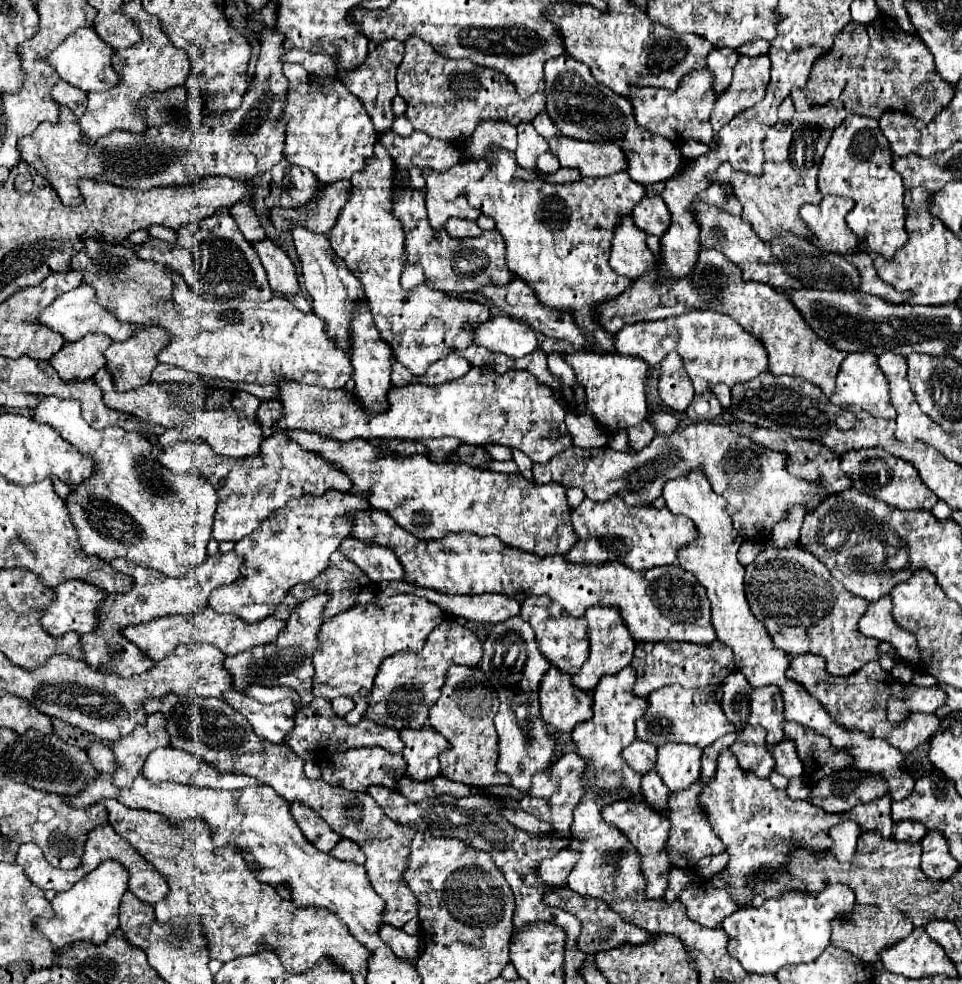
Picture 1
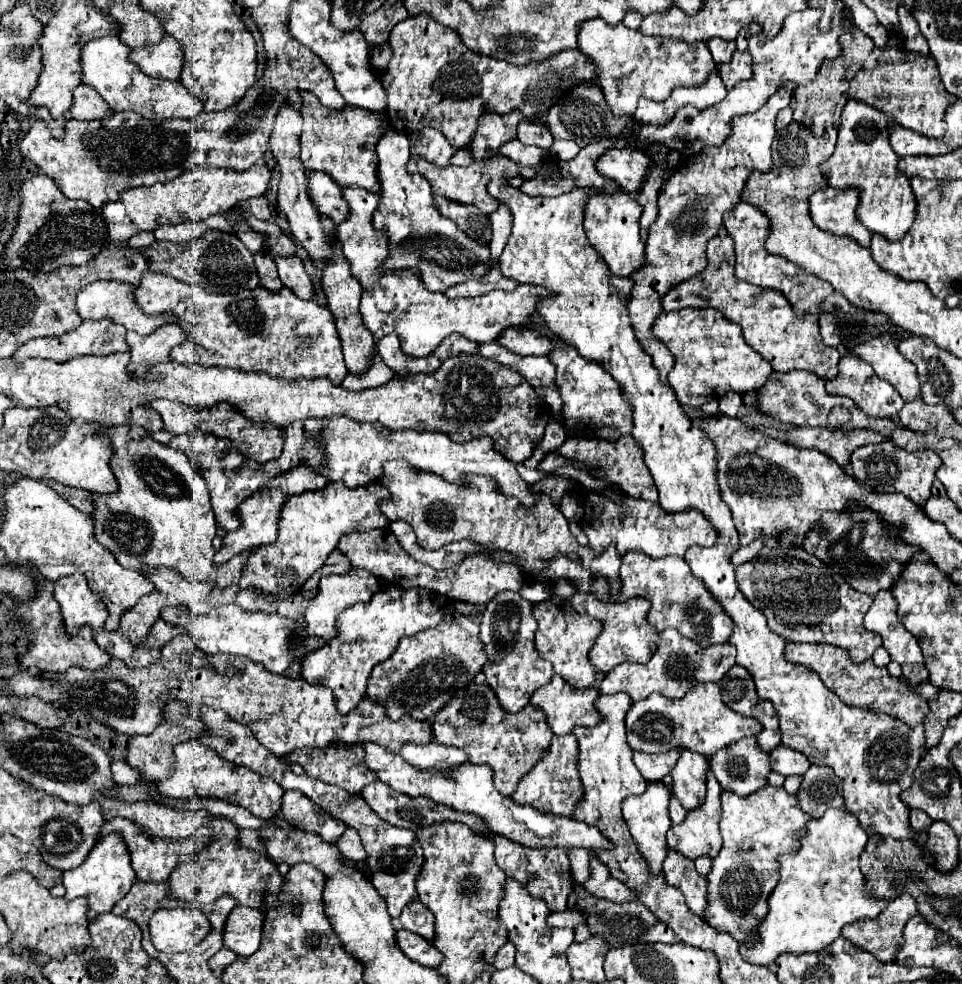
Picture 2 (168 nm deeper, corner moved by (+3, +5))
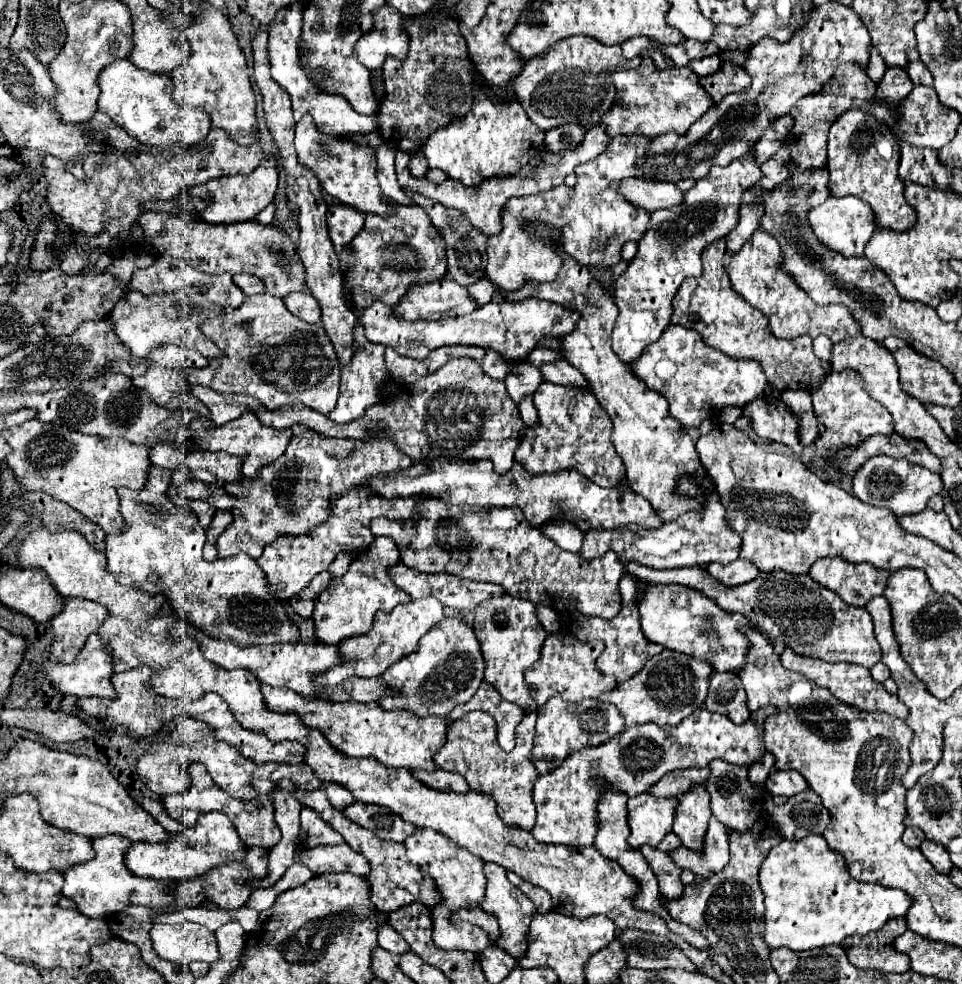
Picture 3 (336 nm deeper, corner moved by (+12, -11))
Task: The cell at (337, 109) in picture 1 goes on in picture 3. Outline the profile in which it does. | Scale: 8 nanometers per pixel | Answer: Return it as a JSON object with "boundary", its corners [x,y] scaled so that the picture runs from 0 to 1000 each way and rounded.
{"boundary":[[[317,118],[307,130],[307,150],[309,161],[313,167],[319,167],[332,181],[336,193],[350,201],[354,207],[365,209],[377,217],[392,217],[392,220],[406,220],[409,209],[402,205],[394,191],[392,183],[392,161],[390,152],[381,148],[369,148],[363,142],[334,136],[327,128],[323,118]]]}

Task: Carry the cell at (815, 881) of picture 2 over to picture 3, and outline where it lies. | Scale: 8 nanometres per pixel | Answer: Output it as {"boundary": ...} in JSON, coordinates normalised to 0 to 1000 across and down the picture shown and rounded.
{"boundary":[[[856,850],[812,854],[791,878],[789,898],[797,919],[795,957],[801,965],[818,961],[831,967],[872,959],[887,949],[899,951],[918,943],[924,933],[941,931],[949,921],[949,913],[939,904],[887,894],[878,874],[860,862]]]}

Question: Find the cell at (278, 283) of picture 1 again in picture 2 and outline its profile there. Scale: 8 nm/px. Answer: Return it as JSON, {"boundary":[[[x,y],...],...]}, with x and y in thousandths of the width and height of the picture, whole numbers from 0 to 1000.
{"boundary":[[[287,260],[285,268],[289,272],[291,285],[297,293],[301,293],[310,303],[322,305],[326,299],[322,280],[316,276],[316,270],[310,260]]]}

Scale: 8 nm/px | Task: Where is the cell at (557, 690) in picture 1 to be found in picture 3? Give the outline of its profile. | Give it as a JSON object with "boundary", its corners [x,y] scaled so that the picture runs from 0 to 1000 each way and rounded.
{"boundary":[[[573,709],[558,722],[558,748],[554,756],[554,776],[560,787],[569,787],[583,778],[591,764],[629,756],[650,742],[650,734],[637,715],[625,711],[606,711],[602,717],[583,709]]]}

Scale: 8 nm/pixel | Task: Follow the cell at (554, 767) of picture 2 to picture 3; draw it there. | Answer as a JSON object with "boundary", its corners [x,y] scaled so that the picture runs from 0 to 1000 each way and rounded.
{"boundary":[[[795,717],[789,722],[787,730],[766,738],[756,728],[727,720],[702,740],[664,736],[652,740],[646,748],[639,748],[621,760],[594,764],[581,780],[560,789],[554,797],[558,837],[552,848],[562,858],[585,858],[600,862],[616,860],[621,848],[621,811],[625,809],[625,801],[635,799],[637,803],[646,803],[652,809],[662,809],[666,805],[675,805],[675,801],[683,797],[683,793],[687,793],[693,785],[733,780],[739,772],[745,770],[758,776],[781,778],[797,764],[793,756],[793,734],[804,724],[808,724],[808,720]]]}

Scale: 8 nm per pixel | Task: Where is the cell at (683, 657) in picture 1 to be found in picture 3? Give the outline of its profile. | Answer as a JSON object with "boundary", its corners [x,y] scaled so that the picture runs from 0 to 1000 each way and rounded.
{"boundary":[[[689,661],[687,665],[675,669],[662,687],[646,693],[639,701],[627,705],[625,711],[641,717],[650,730],[652,740],[673,734],[679,734],[683,738],[704,738],[710,730],[731,717],[739,683],[741,679],[725,669],[700,661]]]}

